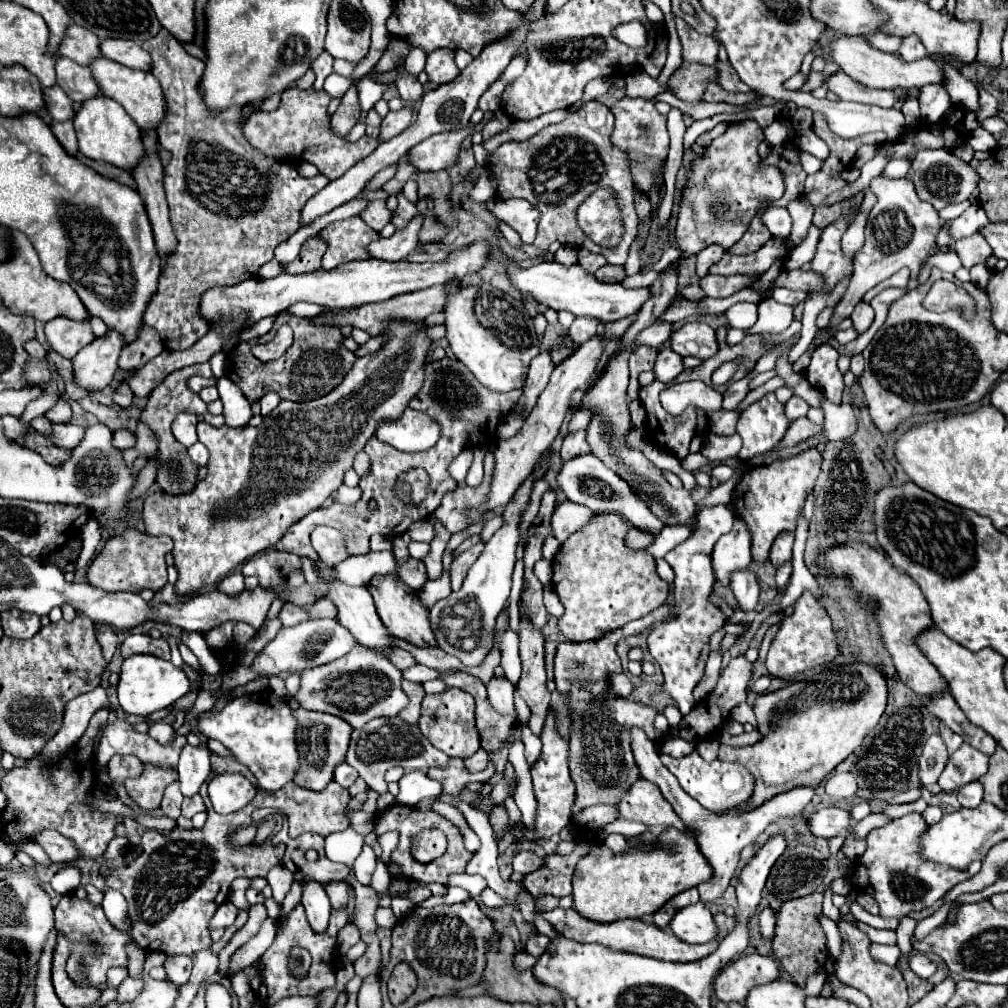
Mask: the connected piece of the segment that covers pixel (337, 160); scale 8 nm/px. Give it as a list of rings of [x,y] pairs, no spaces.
[[[290,87],[282,93],[282,103],[276,111],[266,113],[266,111],[254,111],[242,133],[248,139],[248,143],[262,151],[266,157],[272,157],[276,161],[292,161],[294,165],[298,161],[308,161],[318,167],[322,175],[328,179],[338,179],[344,175],[352,165],[356,165],[364,155],[372,153],[378,145],[376,139],[364,135],[358,139],[358,143],[348,143],[346,137],[340,137],[332,133],[330,127],[330,115],[328,115],[328,103],[330,95],[326,91],[314,91],[314,89],[298,89]]]

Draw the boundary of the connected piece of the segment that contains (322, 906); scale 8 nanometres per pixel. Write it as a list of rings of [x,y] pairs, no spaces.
[[[312,879],[302,881],[302,905],[306,909],[306,917],[314,931],[324,931],[328,927],[330,917],[330,901],[324,891],[324,885]]]

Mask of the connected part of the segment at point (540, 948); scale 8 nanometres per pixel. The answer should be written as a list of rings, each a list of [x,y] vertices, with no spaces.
[[[532,931],[530,937],[528,937],[528,941],[526,941],[526,951],[530,955],[534,955],[534,957],[540,957],[546,951],[548,943],[550,943],[550,939],[546,935],[542,935],[538,931]]]

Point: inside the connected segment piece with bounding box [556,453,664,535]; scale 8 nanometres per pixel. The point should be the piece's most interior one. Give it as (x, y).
(585, 480)

